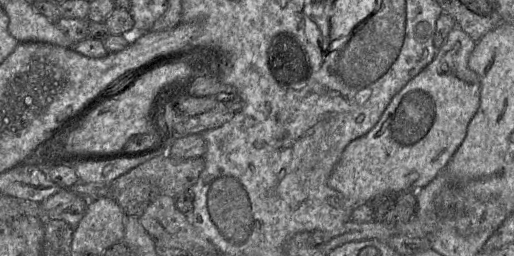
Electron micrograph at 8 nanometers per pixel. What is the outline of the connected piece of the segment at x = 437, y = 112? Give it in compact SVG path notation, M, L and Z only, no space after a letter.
M455 26L434 59L393 96L376 125L345 147L328 178L328 186L340 192L355 207L370 204L388 193L415 192L432 182L463 142L468 124L479 108L480 80L468 67L475 45L466 32Z

